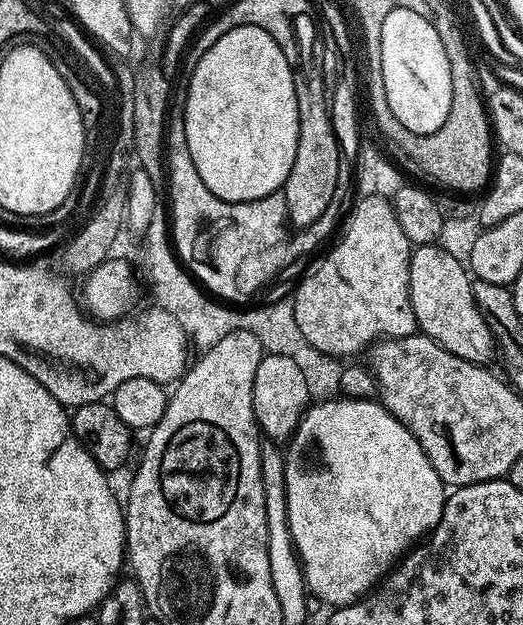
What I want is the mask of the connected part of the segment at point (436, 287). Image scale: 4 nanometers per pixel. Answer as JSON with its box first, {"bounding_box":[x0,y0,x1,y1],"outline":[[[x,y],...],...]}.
{"bounding_box":[410,244,496,365],"outline":[[[420,244],[410,254],[410,301],[414,317],[418,323],[417,331],[423,336],[429,336],[444,350],[456,354],[473,364],[489,365],[490,359],[495,359],[496,345],[494,335],[488,330],[484,318],[474,301],[474,285],[467,265],[457,260],[455,253],[438,244]]]}

